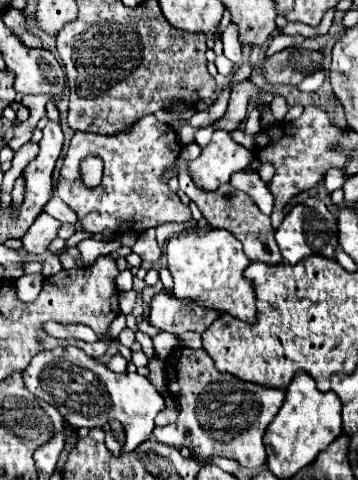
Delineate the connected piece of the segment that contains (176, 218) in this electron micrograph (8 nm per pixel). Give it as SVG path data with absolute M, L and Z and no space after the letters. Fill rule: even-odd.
M154 115L142 117L128 133L124 133L124 137L100 137L94 133L74 133L68 153L64 157L64 165L60 169L60 179L58 179L58 187L54 189L54 197L60 197L66 205L70 205L76 215L80 217L80 223L84 227L84 231L90 233L102 233L104 229L110 229L112 233L126 233L126 231L134 231L134 233L142 233L150 227L158 227L164 223L182 223L182 221L190 221L192 213L188 209L188 205L184 205L180 201L180 197L176 193L172 193L168 189L168 183L162 181L162 171L176 161L176 157L180 155L180 141L178 135L174 133L174 129L170 125L160 123ZM90 153L98 153L104 161L104 179L98 187L88 189L82 181L80 181L80 161L90 155Z

